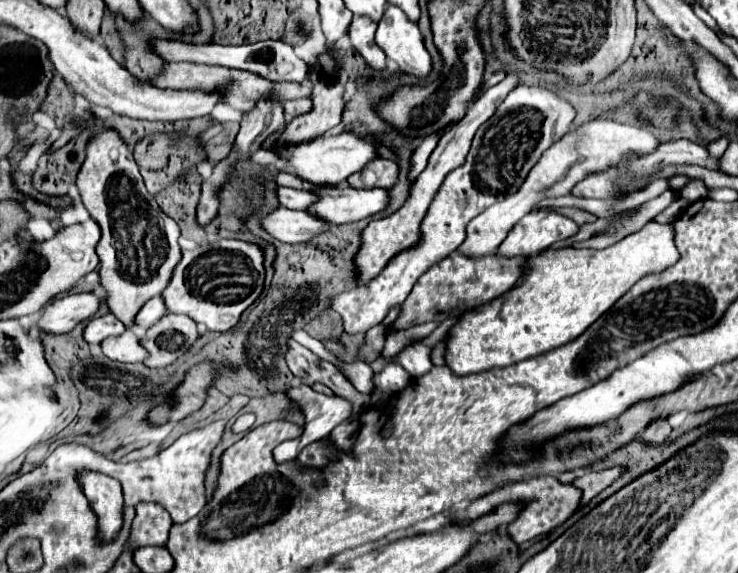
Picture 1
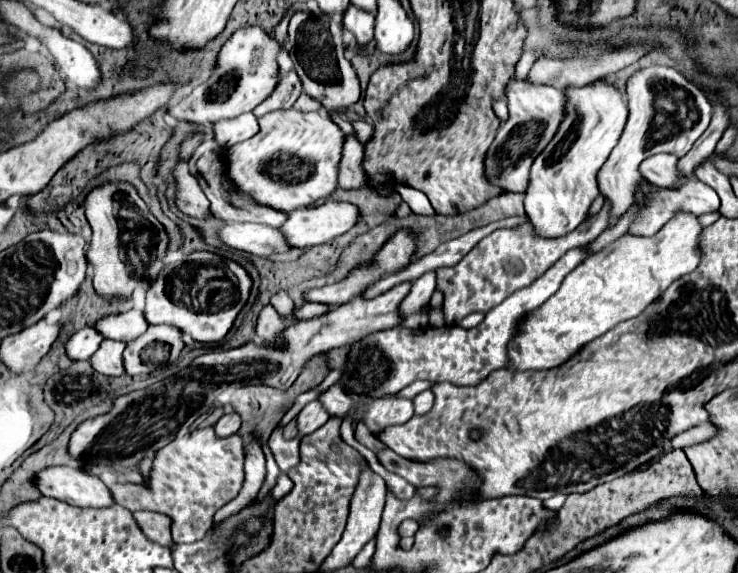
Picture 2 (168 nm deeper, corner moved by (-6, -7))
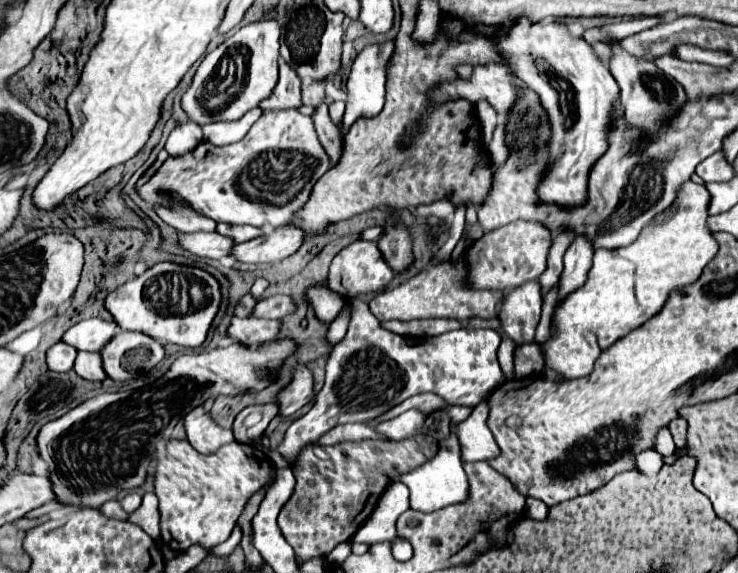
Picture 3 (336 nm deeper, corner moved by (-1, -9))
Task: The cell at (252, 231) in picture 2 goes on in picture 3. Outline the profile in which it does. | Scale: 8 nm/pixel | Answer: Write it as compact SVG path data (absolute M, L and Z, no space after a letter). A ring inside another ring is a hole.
M192 232L180 234L180 244L202 258L224 258L232 254L236 242L234 238L218 232Z

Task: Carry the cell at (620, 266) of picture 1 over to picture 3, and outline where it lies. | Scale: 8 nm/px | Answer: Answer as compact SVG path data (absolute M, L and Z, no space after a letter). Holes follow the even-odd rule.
M686 180L676 192L676 210L666 222L646 226L630 246L594 252L594 264L584 286L570 292L554 310L550 336L540 344L546 368L564 378L590 374L602 350L652 318L666 302L670 290L682 288L700 276L702 268L718 252L718 242L706 228L708 200L710 194L702 184Z

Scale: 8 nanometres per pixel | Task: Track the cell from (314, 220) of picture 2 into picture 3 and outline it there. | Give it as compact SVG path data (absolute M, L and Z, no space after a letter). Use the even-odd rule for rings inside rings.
M284 224L268 236L260 236L234 246L234 258L250 264L274 264L292 256L304 242L304 230L294 224Z

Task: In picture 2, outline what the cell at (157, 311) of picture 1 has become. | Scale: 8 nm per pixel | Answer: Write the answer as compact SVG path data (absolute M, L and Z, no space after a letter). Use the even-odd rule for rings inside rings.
M129 310L123 314L111 314L93 324L93 328L105 338L105 340L135 340L141 336L141 332L147 330L147 320L141 310Z

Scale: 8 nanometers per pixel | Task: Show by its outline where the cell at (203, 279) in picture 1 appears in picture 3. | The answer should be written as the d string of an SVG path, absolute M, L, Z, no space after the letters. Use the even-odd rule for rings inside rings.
M160 262L152 266L142 276L116 288L106 298L106 308L120 328L138 330L158 338L160 342L172 342L186 348L198 348L204 344L220 304L220 282L210 272L176 262Z

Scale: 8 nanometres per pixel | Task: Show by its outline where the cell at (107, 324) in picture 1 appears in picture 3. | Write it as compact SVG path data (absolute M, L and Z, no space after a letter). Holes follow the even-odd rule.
M58 342L54 344L48 354L46 354L46 362L48 362L48 368L54 370L54 372L68 372L72 370L74 366L74 360L76 360L76 354L78 350L74 346L68 346L66 342Z

